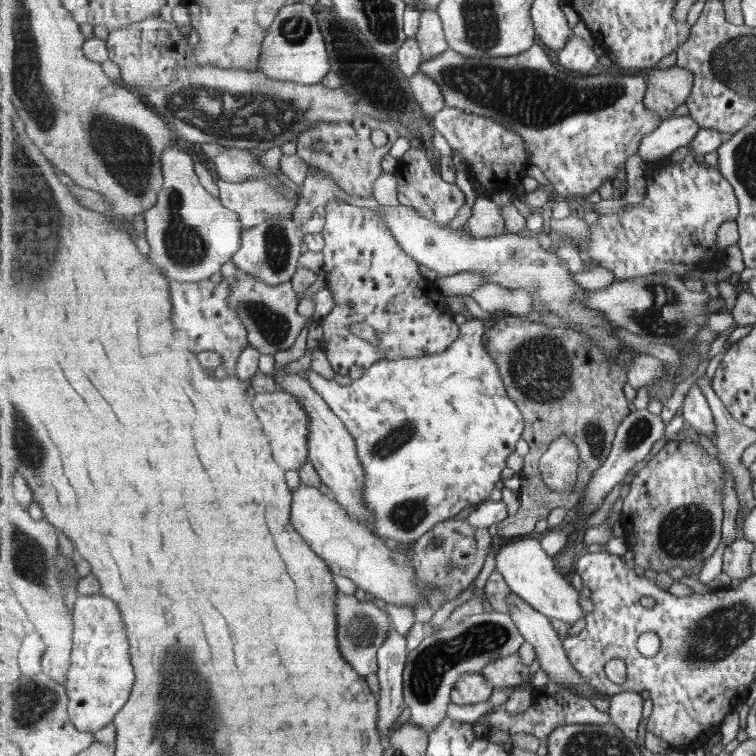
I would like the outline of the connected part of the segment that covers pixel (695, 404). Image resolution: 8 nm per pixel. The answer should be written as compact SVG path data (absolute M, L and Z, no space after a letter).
M693 384L685 396L683 408L679 413L687 425L694 428L697 435L701 434L714 443L717 438L717 424L706 397L705 392Z

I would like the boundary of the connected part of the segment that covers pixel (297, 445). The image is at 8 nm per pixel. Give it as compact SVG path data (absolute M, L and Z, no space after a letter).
M275 389L265 393L257 393L252 400L252 406L258 420L262 422L265 434L269 438L273 456L285 470L300 471L309 458L309 434L311 434L310 415L306 412L300 400L283 389Z

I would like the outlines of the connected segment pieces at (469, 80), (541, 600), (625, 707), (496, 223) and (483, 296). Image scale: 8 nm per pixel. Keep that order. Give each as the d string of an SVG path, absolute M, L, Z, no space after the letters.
M539 44L527 51L510 57L473 58L459 54L449 48L447 51L427 62L422 62L420 72L439 83L446 106L463 109L468 113L493 118L499 124L513 129L524 138L529 161L537 166L553 186L556 197L583 199L603 184L605 178L615 178L617 168L625 170L629 156L639 156L641 140L657 129L663 118L645 106L645 95L648 90L647 73L629 74L616 69L604 74L593 75L593 102L591 102L591 75L577 74L577 98L575 98L575 75L559 70L553 66L551 55Z
M528 537L503 546L495 557L495 570L505 577L511 590L549 619L574 625L586 616L581 606L581 594L571 585L569 576L558 570L555 560L543 548L541 539Z
M620 692L612 695L610 699L611 721L619 730L625 732L627 738L637 740L639 726L643 720L645 709L645 694L641 692Z
M478 196L472 208L471 218L465 227L474 237L494 237L506 232L501 208L488 196Z
M485 283L477 288L470 296L480 306L483 311L488 313L506 311L507 314L525 316L531 312L533 300L525 290L509 290L499 284Z

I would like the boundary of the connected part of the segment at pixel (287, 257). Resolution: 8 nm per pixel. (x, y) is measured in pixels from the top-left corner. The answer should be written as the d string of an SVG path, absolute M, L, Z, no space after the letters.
M270 217L263 224L244 230L241 248L233 257L233 262L239 272L253 275L271 286L289 282L300 264L305 236L307 233L293 218Z

